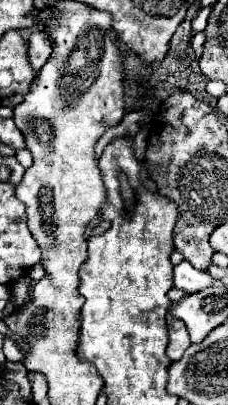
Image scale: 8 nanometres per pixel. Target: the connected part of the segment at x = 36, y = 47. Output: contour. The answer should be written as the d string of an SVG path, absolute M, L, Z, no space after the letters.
M33 31L29 37L29 61L33 69L41 69L53 51L53 41L43 31Z

